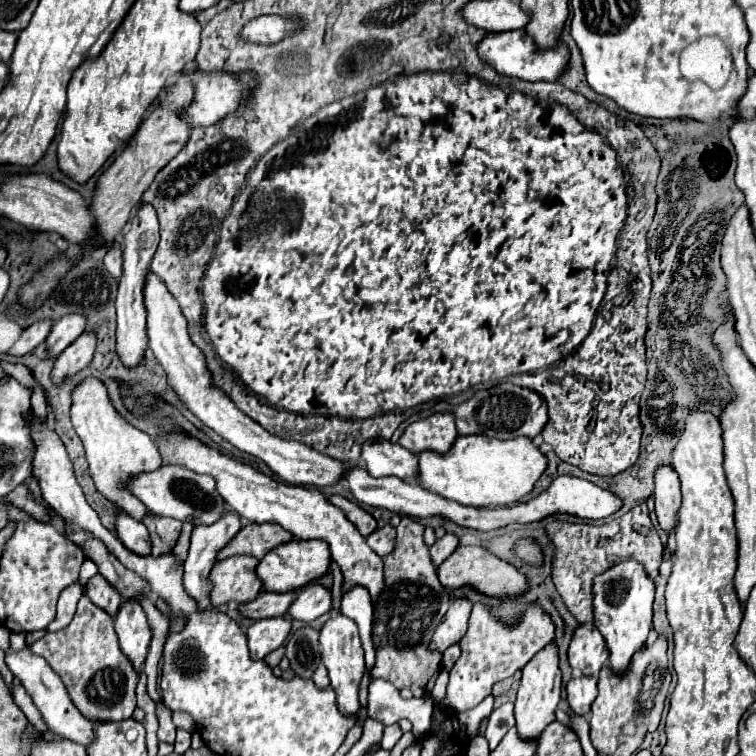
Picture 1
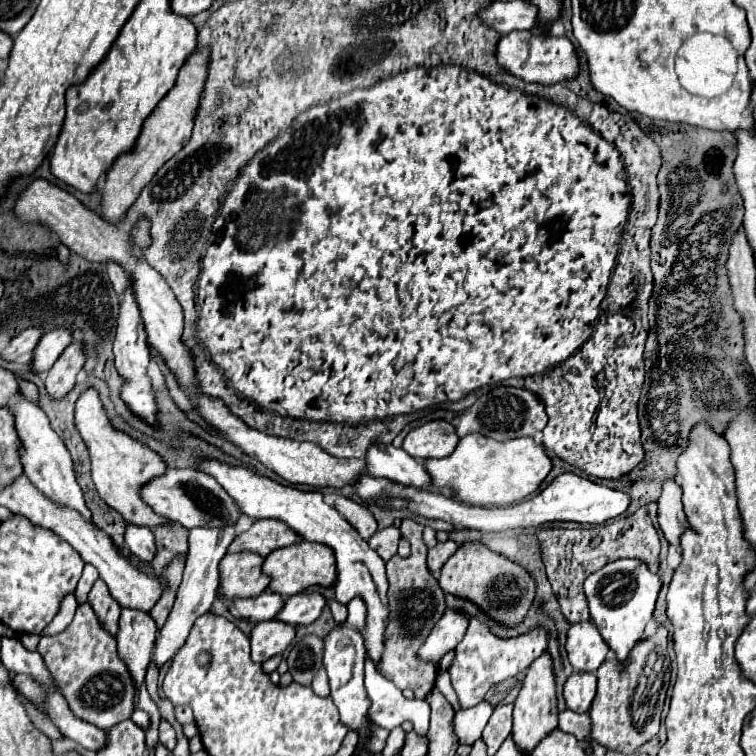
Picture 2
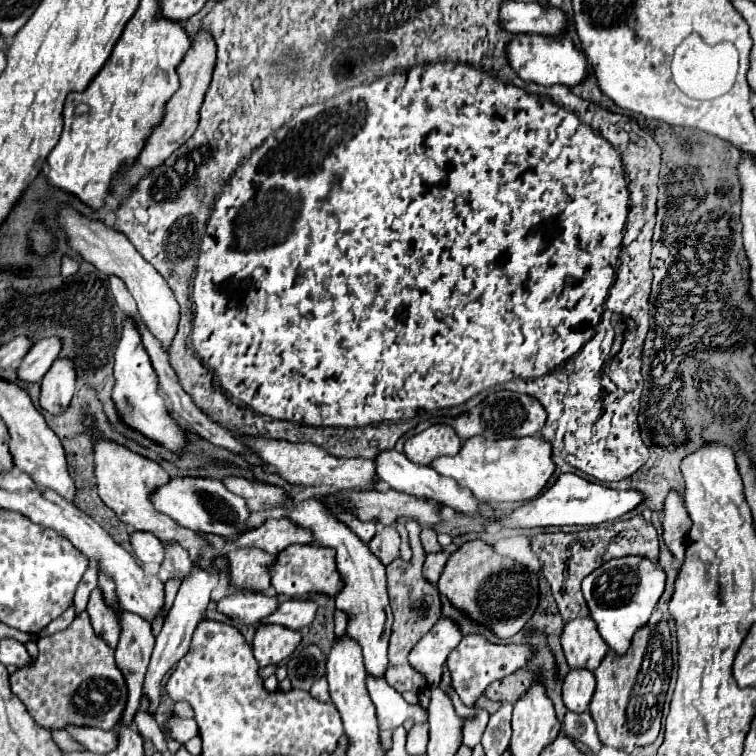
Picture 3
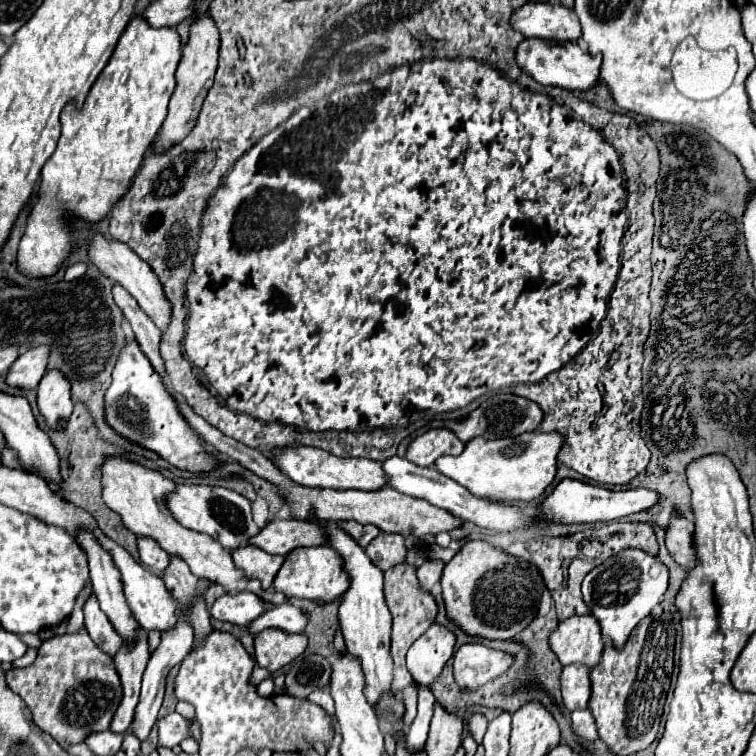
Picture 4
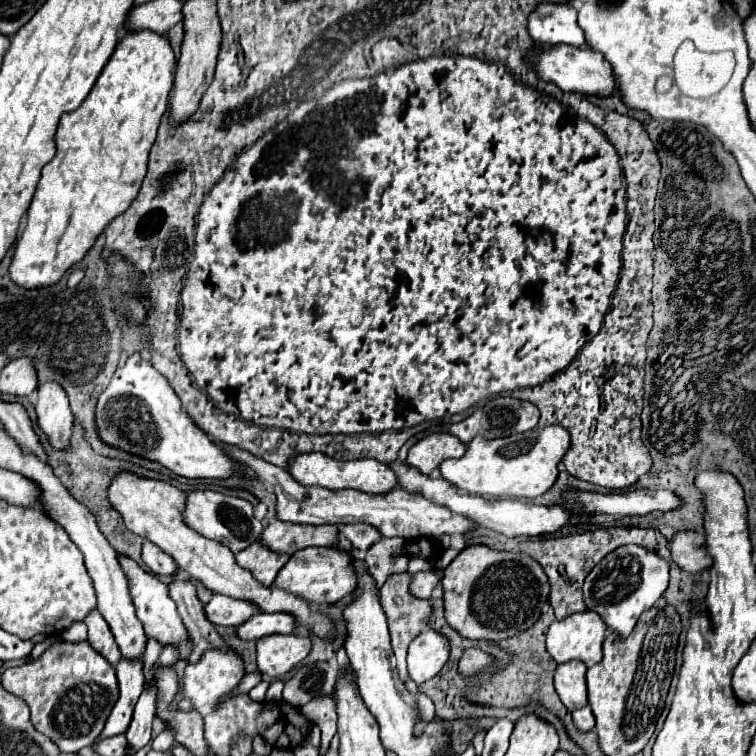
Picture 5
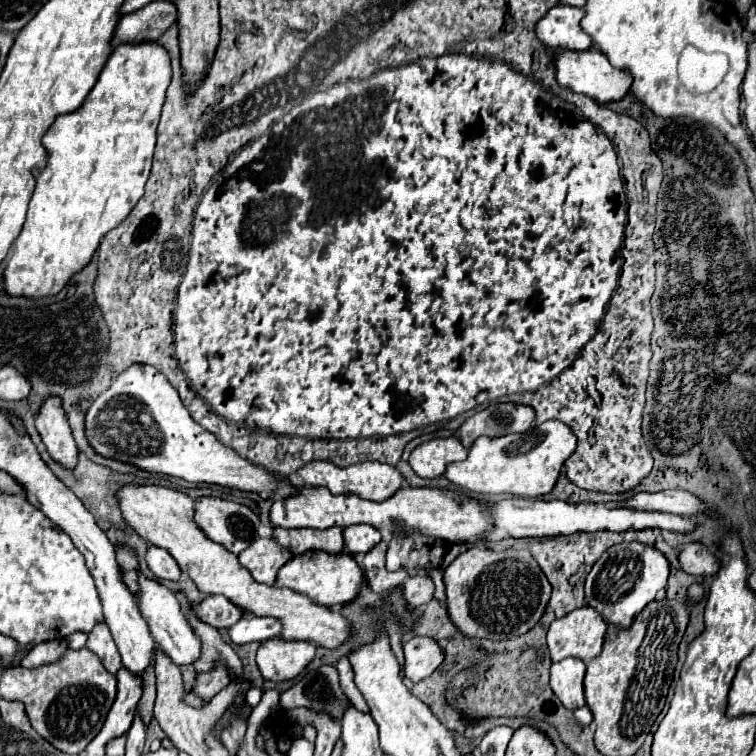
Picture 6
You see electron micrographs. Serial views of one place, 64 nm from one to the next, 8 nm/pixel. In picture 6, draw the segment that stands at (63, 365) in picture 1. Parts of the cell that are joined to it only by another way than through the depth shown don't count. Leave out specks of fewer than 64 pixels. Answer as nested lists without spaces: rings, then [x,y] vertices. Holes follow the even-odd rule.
[[[50,398],[42,406],[40,414],[36,416],[36,430],[40,432],[40,438],[52,460],[56,460],[66,470],[74,470],[78,464],[78,450],[74,446],[74,438],[60,400]]]

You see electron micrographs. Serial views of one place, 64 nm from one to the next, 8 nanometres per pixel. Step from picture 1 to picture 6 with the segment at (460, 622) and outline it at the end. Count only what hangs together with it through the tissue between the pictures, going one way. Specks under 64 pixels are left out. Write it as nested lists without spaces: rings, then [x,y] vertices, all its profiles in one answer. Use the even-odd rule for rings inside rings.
[[[414,636],[404,642],[404,676],[412,682],[428,678],[444,660],[444,652],[436,640]]]

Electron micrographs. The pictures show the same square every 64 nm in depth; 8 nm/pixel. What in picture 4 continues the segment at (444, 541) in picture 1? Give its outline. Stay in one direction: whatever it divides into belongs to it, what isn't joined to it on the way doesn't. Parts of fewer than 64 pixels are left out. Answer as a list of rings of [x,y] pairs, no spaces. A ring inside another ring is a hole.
[[[426,560],[420,568],[418,568],[418,582],[420,582],[420,588],[424,592],[430,592],[434,584],[440,582],[440,576],[442,576],[442,568],[444,564],[440,560]]]

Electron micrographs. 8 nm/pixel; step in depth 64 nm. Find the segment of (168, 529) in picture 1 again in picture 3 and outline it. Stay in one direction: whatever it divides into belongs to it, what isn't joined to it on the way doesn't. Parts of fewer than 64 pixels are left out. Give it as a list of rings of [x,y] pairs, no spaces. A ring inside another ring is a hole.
[[[178,544],[166,546],[166,558],[164,558],[164,564],[160,566],[158,578],[162,582],[168,582],[172,578],[178,578],[182,582],[184,578],[190,576],[190,570],[192,570],[192,562],[188,560],[188,554],[184,552],[184,548],[180,548]]]

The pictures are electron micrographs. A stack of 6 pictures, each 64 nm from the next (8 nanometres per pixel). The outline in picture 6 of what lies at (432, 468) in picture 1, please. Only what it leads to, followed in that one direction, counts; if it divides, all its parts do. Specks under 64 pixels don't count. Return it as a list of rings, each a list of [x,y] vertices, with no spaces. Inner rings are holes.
[[[548,420],[530,428],[524,434],[506,434],[498,438],[482,436],[468,452],[468,458],[446,468],[446,478],[474,496],[514,494],[524,498],[538,498],[544,494],[530,492],[552,492],[562,464],[574,454],[576,436],[560,420]]]

